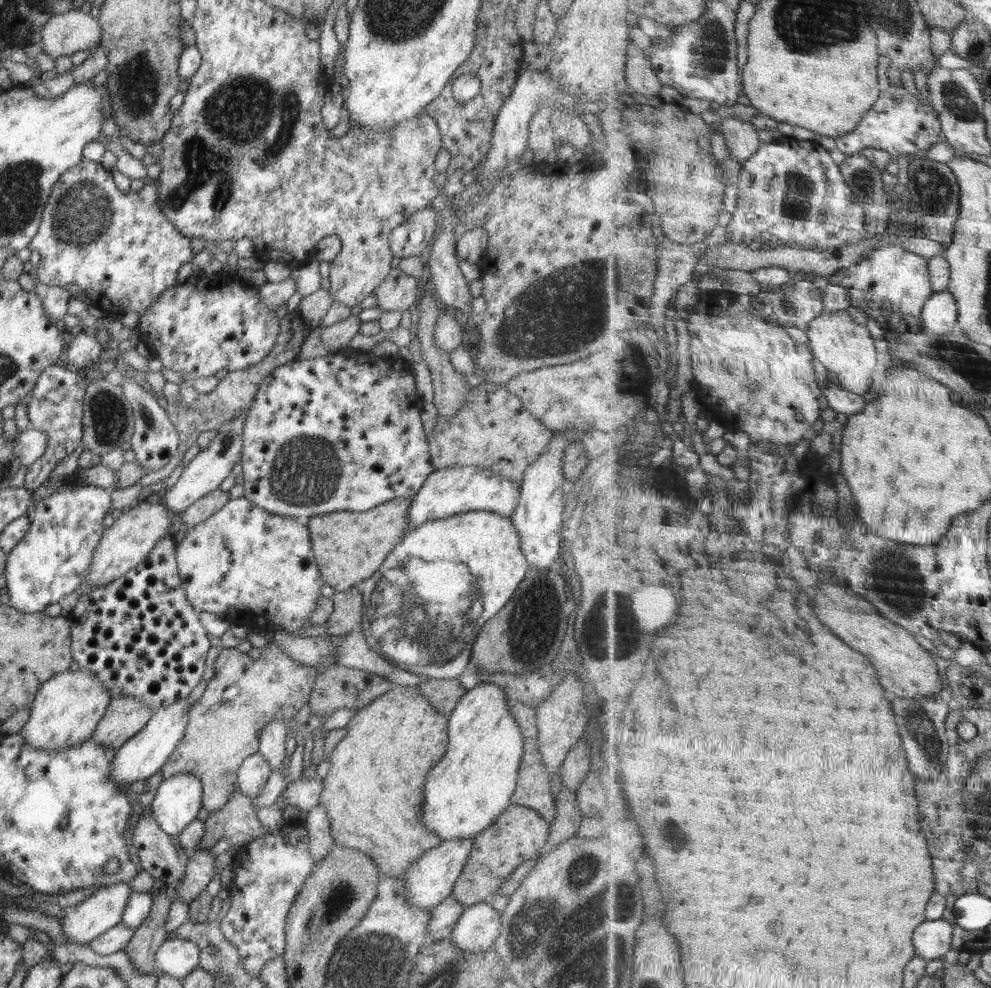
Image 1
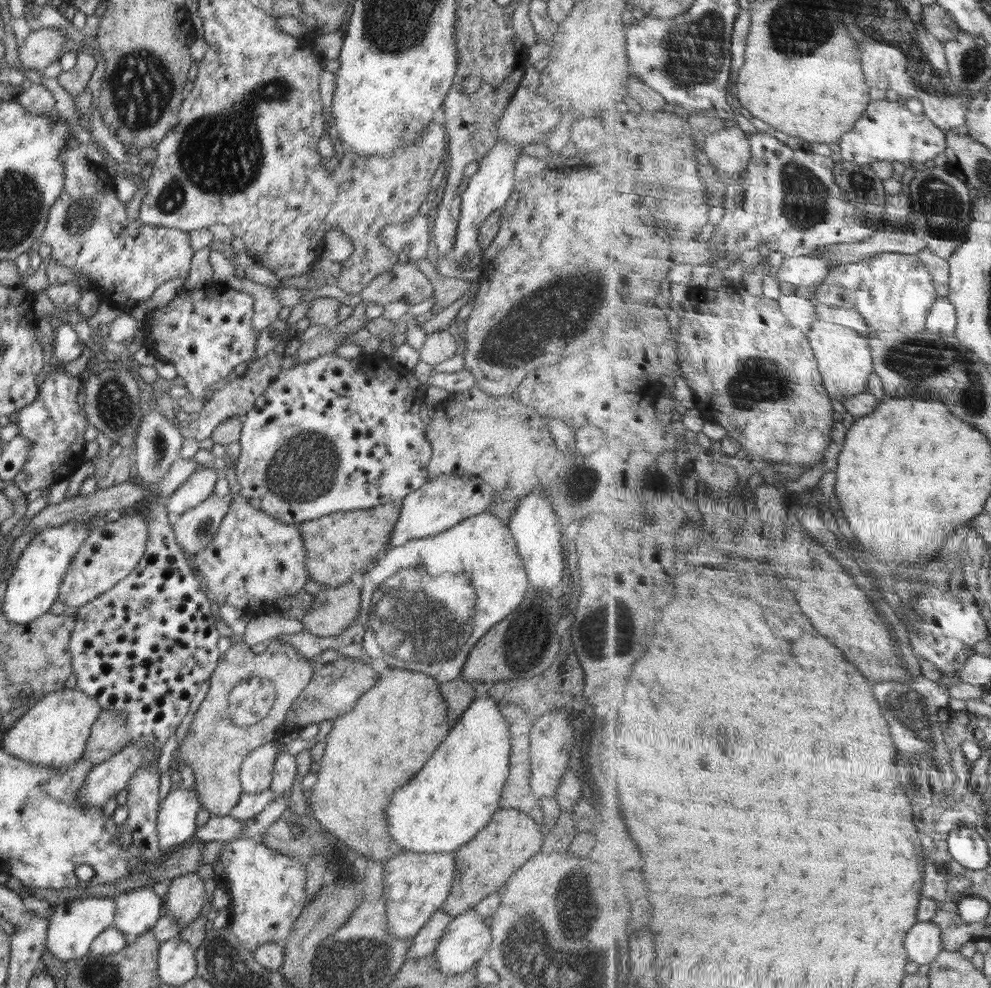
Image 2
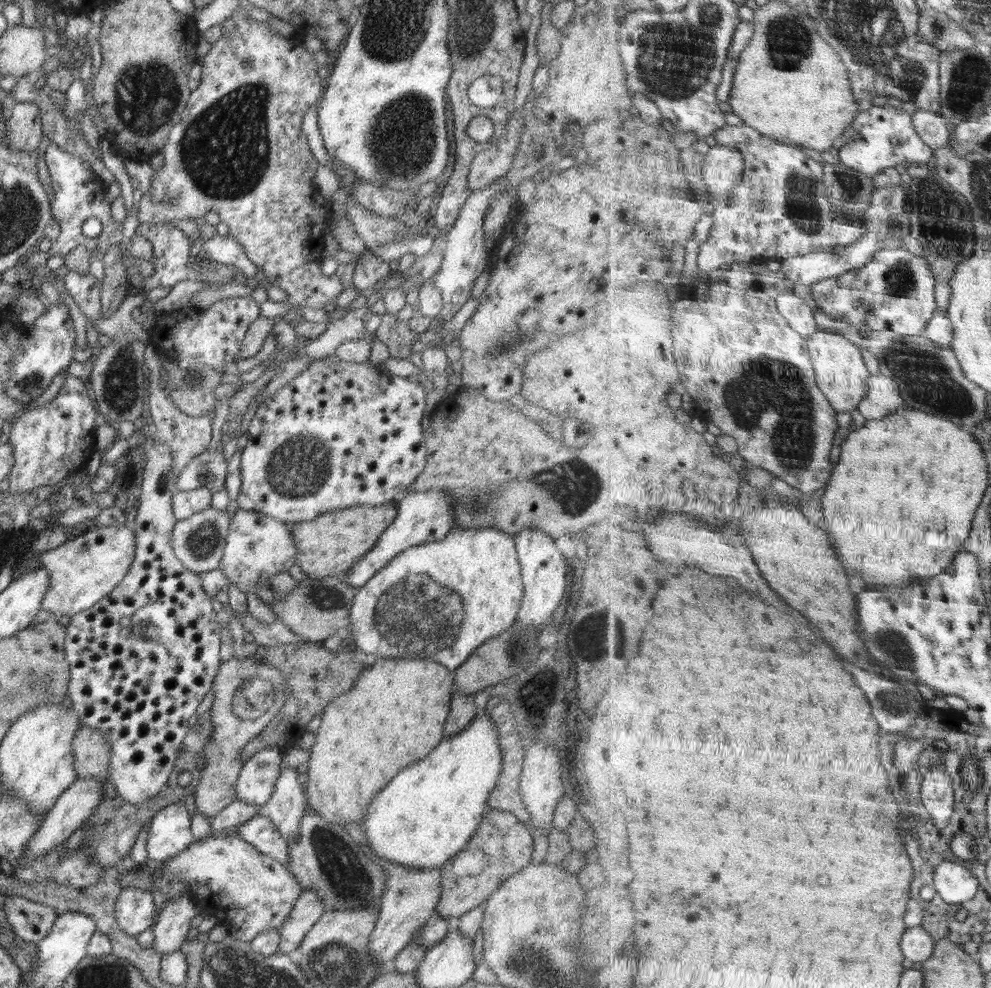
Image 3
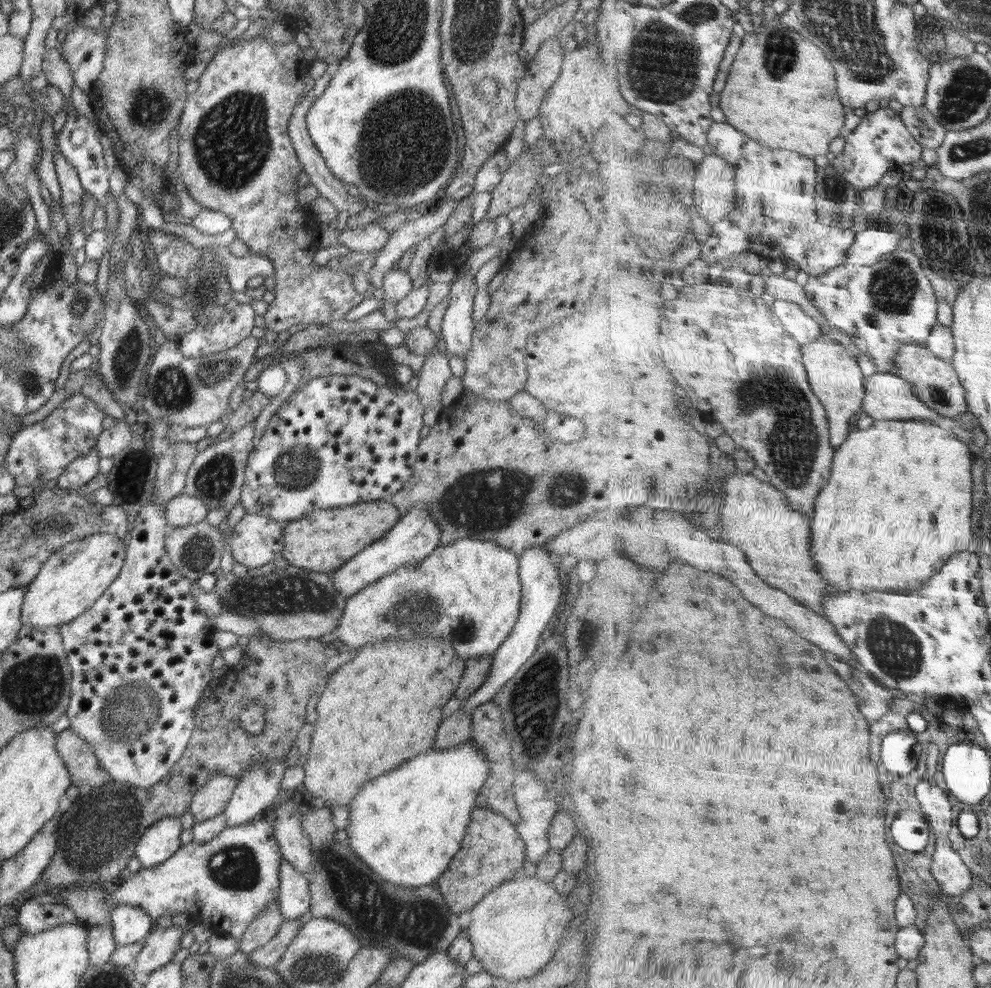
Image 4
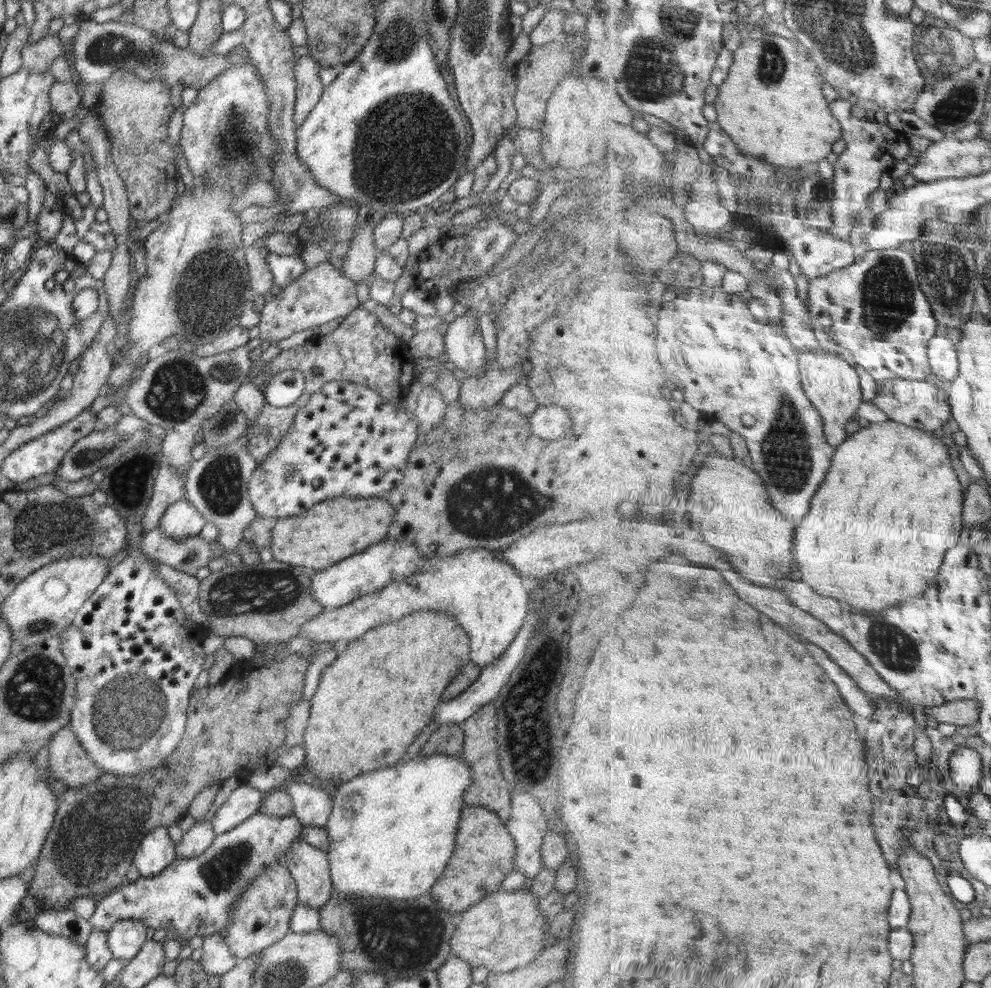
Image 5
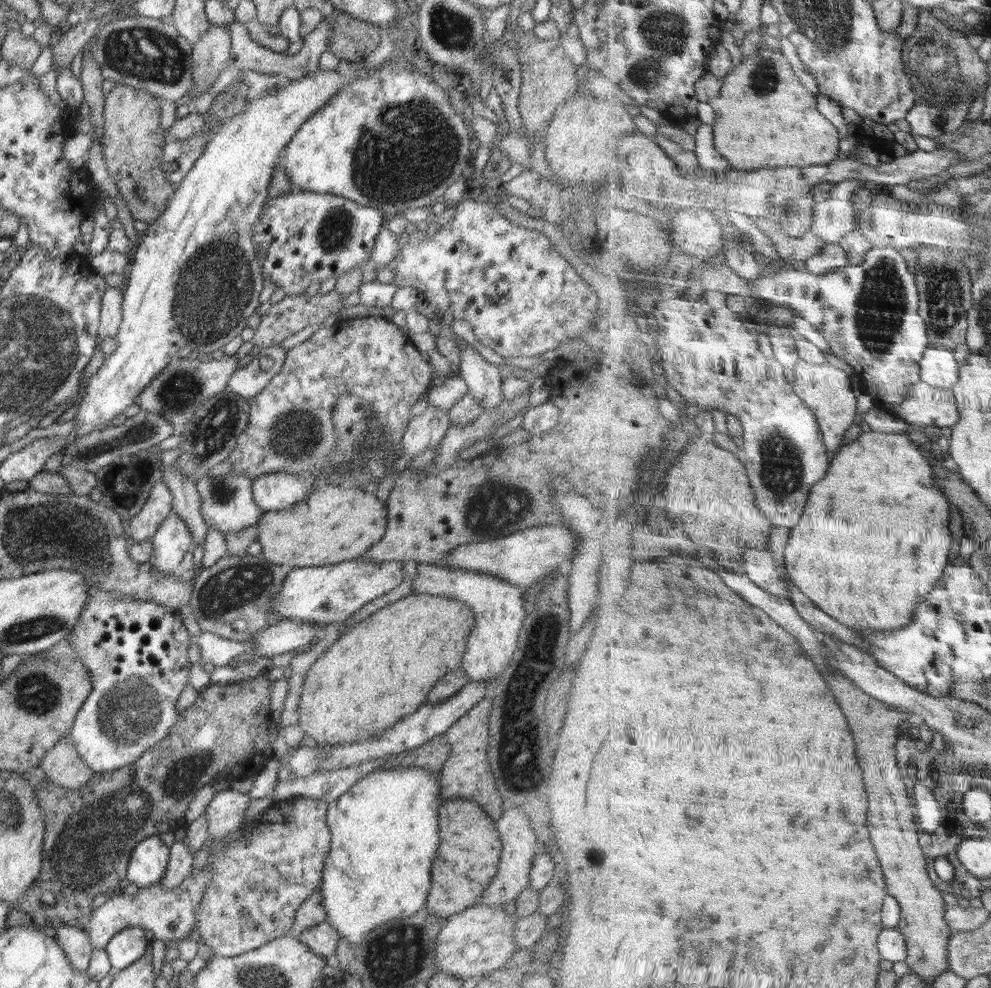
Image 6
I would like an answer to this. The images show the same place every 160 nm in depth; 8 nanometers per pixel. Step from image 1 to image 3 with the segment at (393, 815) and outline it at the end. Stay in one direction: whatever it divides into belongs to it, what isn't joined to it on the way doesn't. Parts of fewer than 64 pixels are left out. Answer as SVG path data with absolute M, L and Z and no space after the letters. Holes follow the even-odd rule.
M429 658L420 659L382 659L378 660L374 665L367 665L356 679L351 690L342 696L337 696L326 708L322 711L321 725L315 733L315 743L312 745L310 759L308 762L308 780L304 784L305 796L309 811L319 814L328 822L337 822L345 827L346 824L360 824L364 828L364 819L367 815L369 804L377 795L377 792L387 786L400 770L410 766L412 762L422 760L433 748L438 746L438 743L444 738L444 725L449 715L451 705L452 690L455 686L455 671L448 670L443 664L436 661L430 661Z

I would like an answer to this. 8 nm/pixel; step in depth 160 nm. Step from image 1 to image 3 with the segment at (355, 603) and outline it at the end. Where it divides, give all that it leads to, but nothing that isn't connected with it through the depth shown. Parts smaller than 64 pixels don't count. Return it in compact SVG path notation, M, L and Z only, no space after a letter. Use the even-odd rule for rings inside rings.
M307 576L298 583L284 599L276 605L269 605L271 611L286 626L292 629L298 636L305 638L308 642L323 641L334 634L339 634L351 624L350 607L356 589L349 586L345 579L338 577L311 578Z

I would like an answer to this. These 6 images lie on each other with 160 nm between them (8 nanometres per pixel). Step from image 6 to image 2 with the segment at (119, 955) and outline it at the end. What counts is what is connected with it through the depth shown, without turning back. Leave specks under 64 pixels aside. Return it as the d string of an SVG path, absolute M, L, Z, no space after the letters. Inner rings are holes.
M152 887L132 889L115 898L114 927L127 937L135 938L151 930L163 913L164 899L158 897Z

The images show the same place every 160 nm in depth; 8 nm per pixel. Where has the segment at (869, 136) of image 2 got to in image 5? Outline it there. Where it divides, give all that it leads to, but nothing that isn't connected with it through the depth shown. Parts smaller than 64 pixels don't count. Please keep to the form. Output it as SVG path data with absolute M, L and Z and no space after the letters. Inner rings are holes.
M838 98L831 102L832 110L843 124L843 140L847 149L839 155L835 164L835 226L856 226L856 216L870 206L870 196L880 188L884 171L890 170L892 162L904 162L912 154L912 144L907 134L896 131L892 126L882 124L877 119L857 118L850 113L851 102Z

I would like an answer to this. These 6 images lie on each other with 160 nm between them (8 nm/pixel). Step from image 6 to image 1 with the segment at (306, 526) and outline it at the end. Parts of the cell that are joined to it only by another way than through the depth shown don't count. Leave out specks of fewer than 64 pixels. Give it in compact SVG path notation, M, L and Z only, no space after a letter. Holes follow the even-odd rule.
M400 497L389 500L365 512L340 511L329 513L328 516L316 515L310 518L307 524L312 550L317 567L323 576L323 582L329 584L336 591L347 591L360 584L360 580L370 578L396 544L400 544L402 537L408 530L407 515L410 509L411 498Z

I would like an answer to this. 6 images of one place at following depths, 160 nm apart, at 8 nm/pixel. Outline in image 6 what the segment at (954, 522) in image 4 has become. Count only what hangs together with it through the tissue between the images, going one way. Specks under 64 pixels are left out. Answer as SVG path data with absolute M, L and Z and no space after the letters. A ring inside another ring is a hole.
M871 432L864 433L856 441L844 445L842 450L833 455L830 474L812 489L811 498L806 512L798 526L793 528L787 549L784 554L791 580L802 589L822 610L837 618L840 622L853 627L856 631L893 631L911 625L916 616L917 608L926 602L939 580L949 567L948 558L955 544L950 524L952 524L952 506L947 492L935 473L935 460L926 458L922 447L918 446L905 433Z

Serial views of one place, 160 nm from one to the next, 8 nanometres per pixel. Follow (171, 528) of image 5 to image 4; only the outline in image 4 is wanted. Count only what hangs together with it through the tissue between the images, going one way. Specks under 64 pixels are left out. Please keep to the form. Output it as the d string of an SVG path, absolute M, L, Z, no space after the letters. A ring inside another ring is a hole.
M186 493L172 497L164 508L164 518L172 528L204 522L208 513L203 500Z

